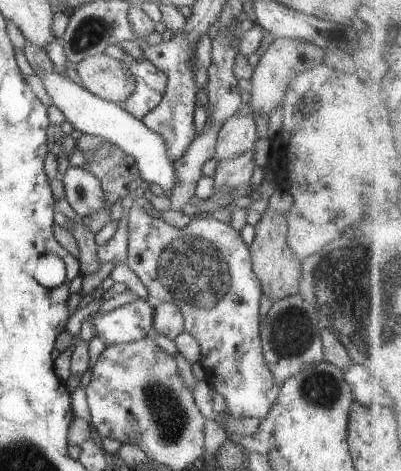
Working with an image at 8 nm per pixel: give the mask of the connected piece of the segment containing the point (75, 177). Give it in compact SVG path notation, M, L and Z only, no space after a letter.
M71 166L60 178L65 187L65 199L78 217L85 219L107 209L100 180L91 171Z

